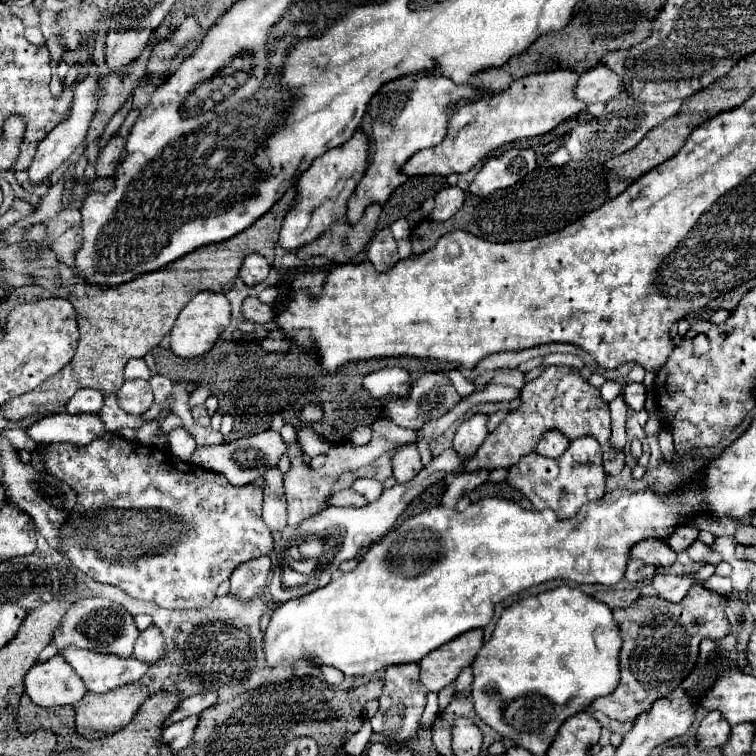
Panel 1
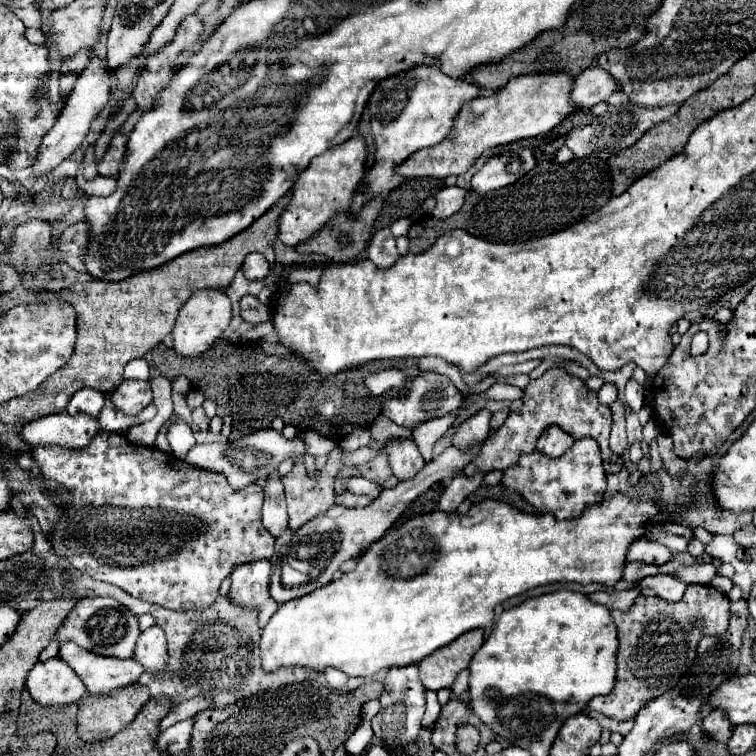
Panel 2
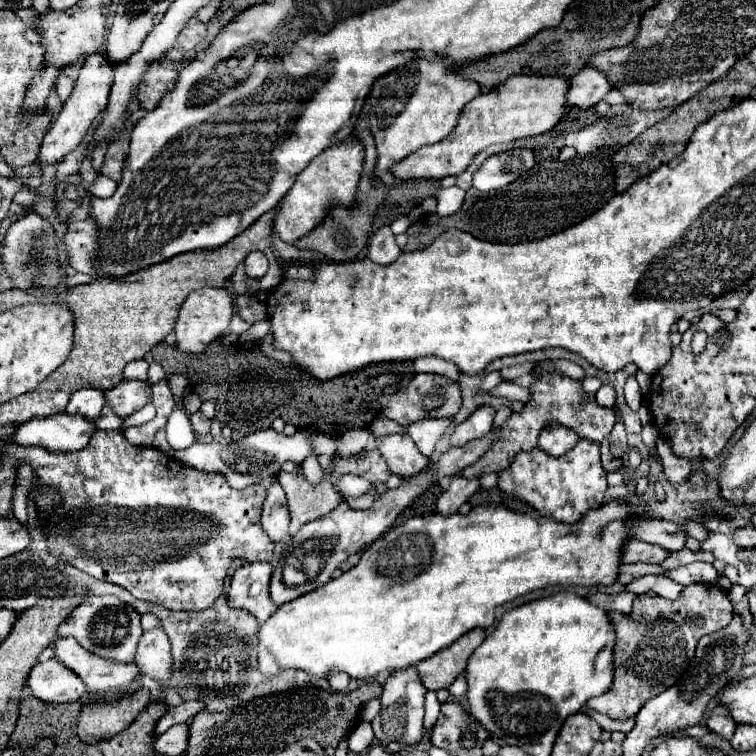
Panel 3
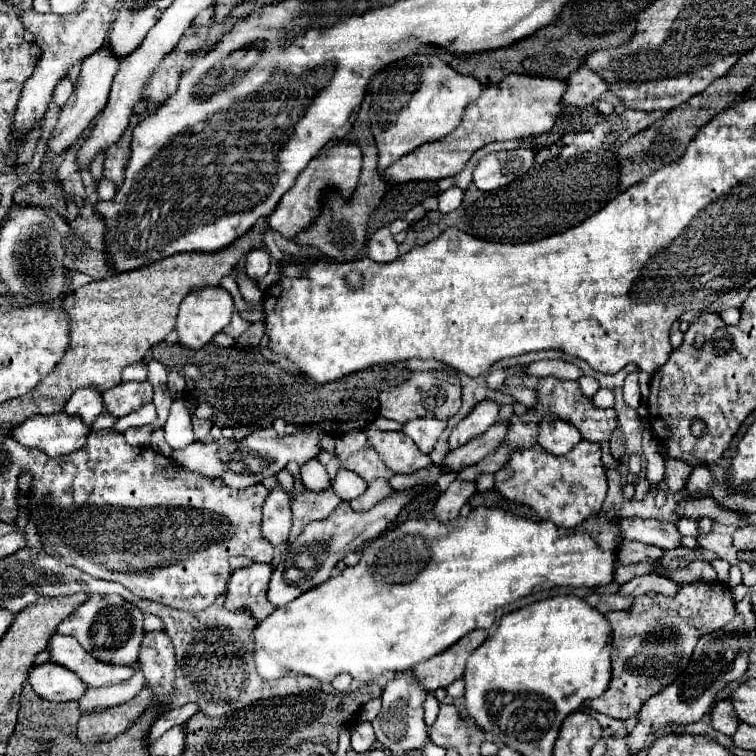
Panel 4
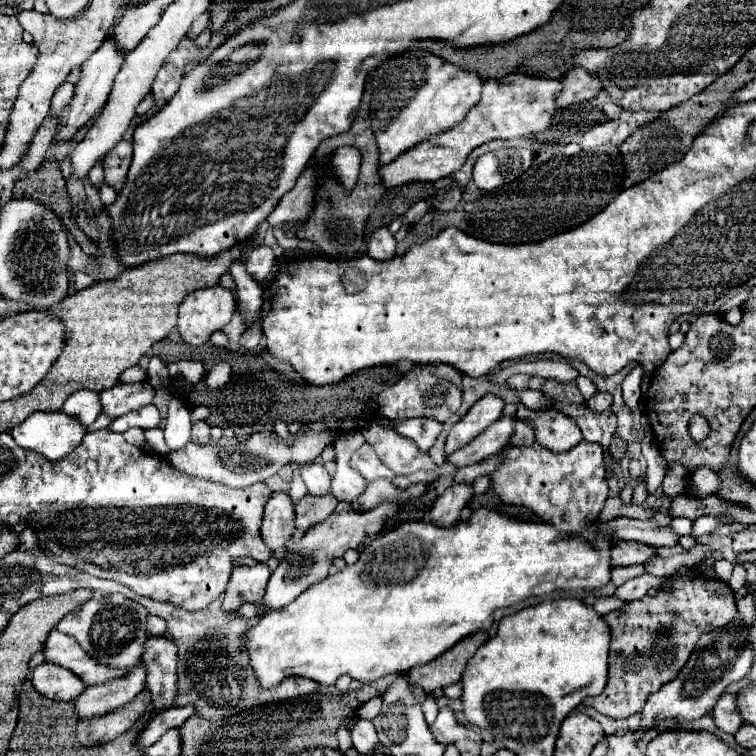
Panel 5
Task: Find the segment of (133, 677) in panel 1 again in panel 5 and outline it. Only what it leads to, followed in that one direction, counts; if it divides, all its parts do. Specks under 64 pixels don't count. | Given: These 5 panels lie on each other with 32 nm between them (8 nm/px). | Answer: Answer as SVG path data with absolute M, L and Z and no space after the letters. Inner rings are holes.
M56 628L48 634L48 640L42 646L42 654L46 662L72 670L86 684L100 684L108 678L120 678L120 674L126 674L126 670L104 670L104 666L92 662L92 658L80 650L80 644L72 636L62 634Z

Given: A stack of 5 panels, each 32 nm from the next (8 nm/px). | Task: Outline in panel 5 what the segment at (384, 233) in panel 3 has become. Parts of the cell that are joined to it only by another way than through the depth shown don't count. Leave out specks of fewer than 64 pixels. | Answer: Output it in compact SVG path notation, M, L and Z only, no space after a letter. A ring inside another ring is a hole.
M386 226L378 228L368 240L368 256L374 260L390 260L396 256L396 240Z

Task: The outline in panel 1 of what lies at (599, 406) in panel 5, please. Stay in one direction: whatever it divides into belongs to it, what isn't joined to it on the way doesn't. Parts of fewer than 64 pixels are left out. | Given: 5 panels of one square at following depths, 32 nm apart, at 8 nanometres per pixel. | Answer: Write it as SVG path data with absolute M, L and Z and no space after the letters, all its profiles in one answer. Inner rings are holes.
M604 382L604 386L600 388L600 396L602 396L602 402L610 404L618 394L620 394L620 384L618 382Z

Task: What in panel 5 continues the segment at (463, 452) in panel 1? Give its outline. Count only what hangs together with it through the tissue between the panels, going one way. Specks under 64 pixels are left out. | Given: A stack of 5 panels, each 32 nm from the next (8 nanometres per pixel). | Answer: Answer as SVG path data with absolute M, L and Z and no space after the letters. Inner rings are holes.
M484 394L468 412L462 420L458 420L458 424L454 424L448 432L446 444L444 444L444 454L450 456L452 452L464 448L468 442L472 442L478 434L482 434L486 430L486 426L490 426L496 418L502 416L506 402L502 396L496 394Z

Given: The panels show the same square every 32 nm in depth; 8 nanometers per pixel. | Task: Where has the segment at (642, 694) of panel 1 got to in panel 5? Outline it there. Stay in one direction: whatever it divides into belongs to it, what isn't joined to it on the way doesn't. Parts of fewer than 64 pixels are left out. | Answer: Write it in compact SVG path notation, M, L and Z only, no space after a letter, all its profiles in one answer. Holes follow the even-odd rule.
M684 566L666 576L666 582L670 584L668 590L658 590L652 606L642 610L614 610L604 616L612 632L608 684L596 698L584 700L586 706L594 706L604 716L626 718L640 712L662 684L676 678L700 636L726 626L736 616L736 596L722 580L690 574L690 568Z

